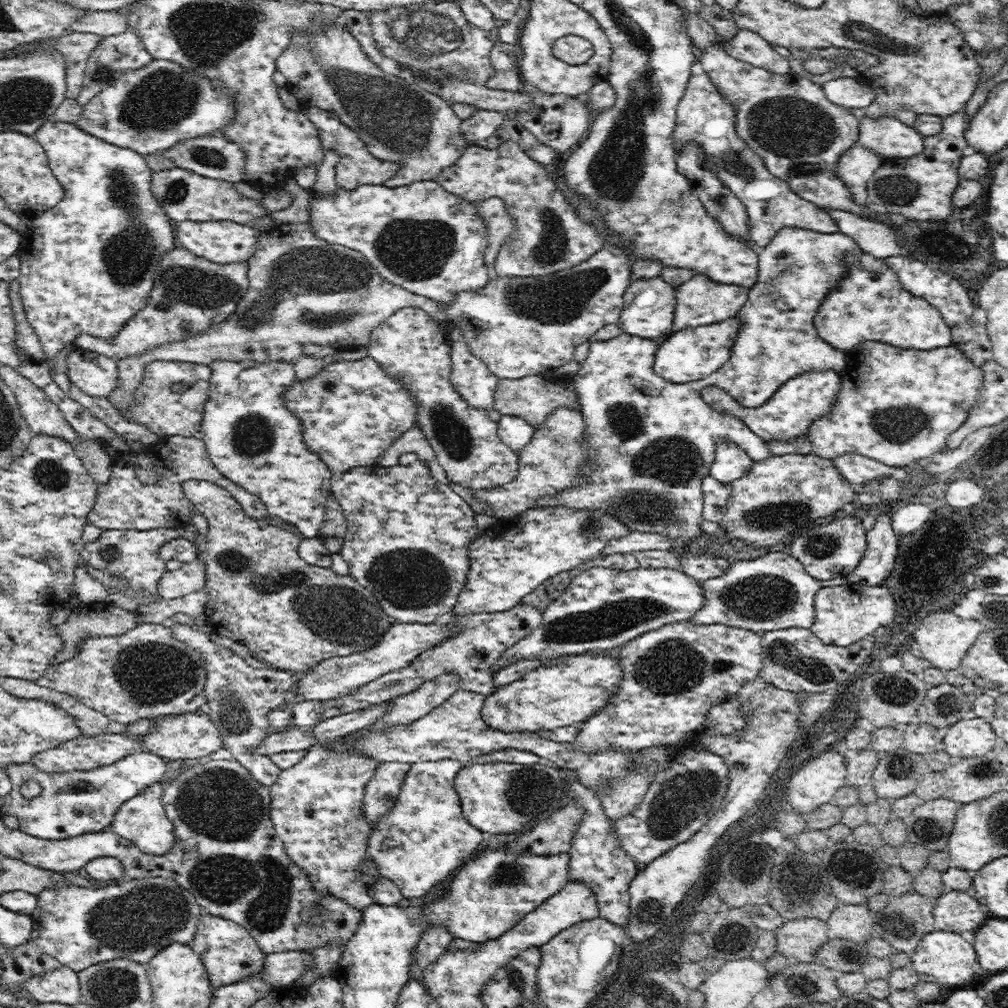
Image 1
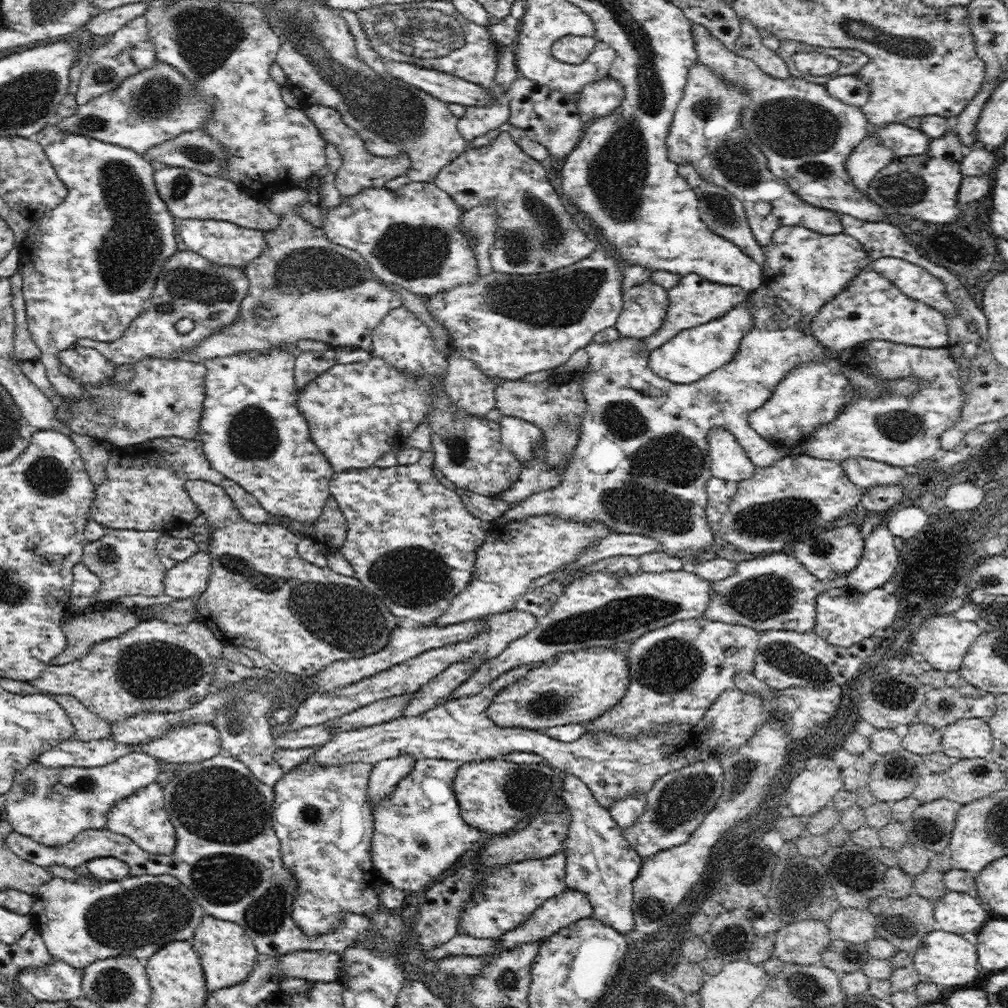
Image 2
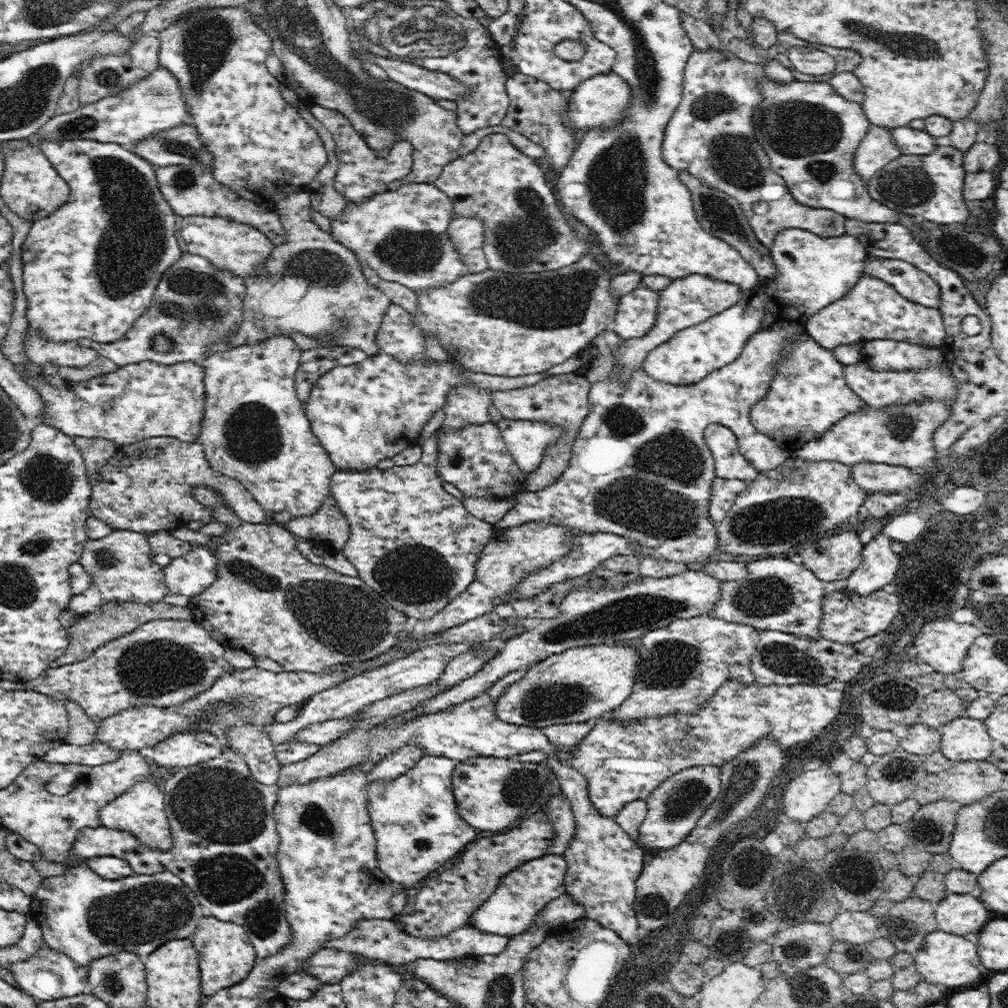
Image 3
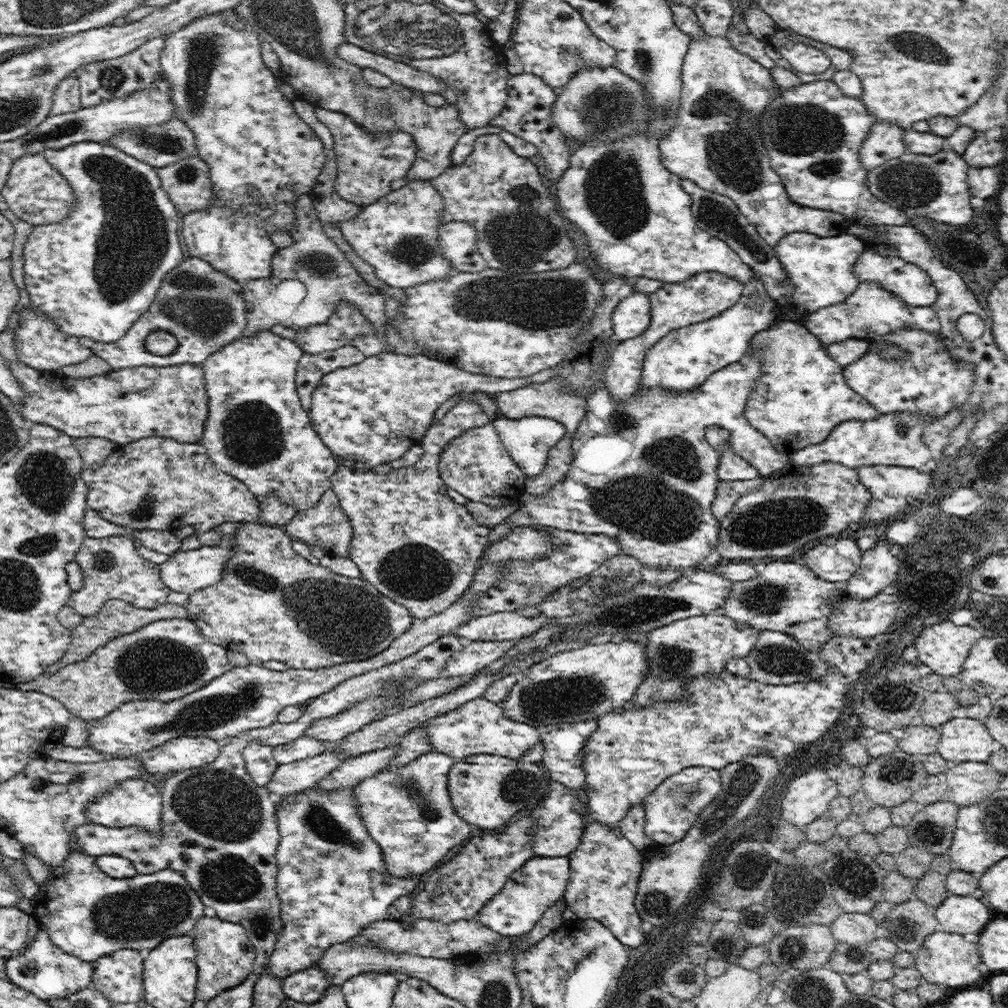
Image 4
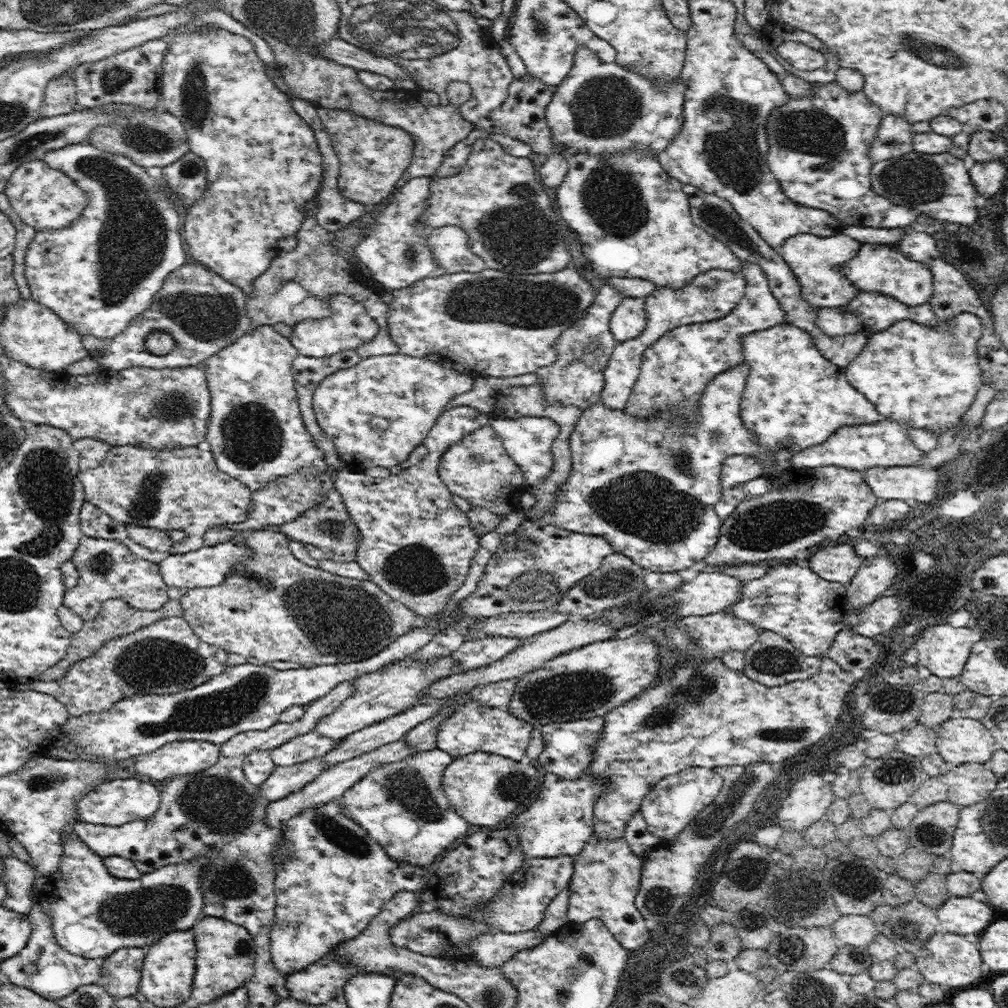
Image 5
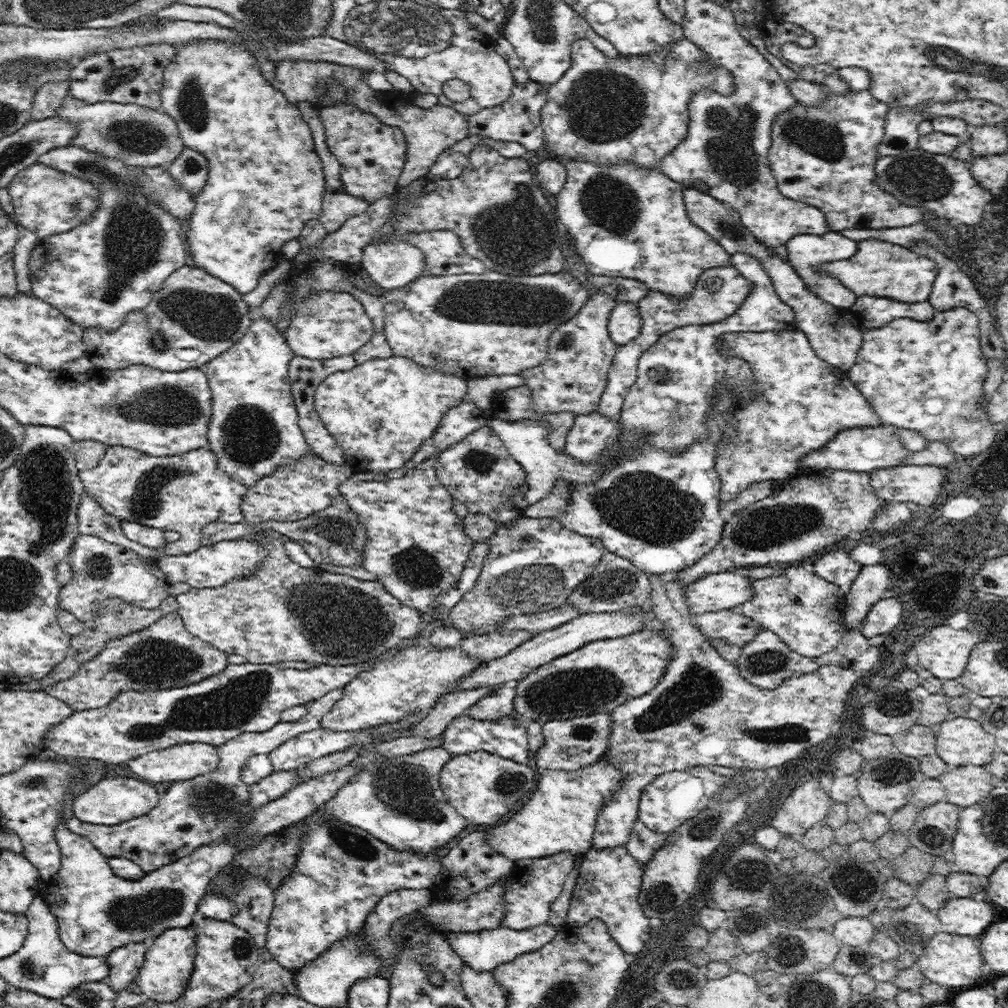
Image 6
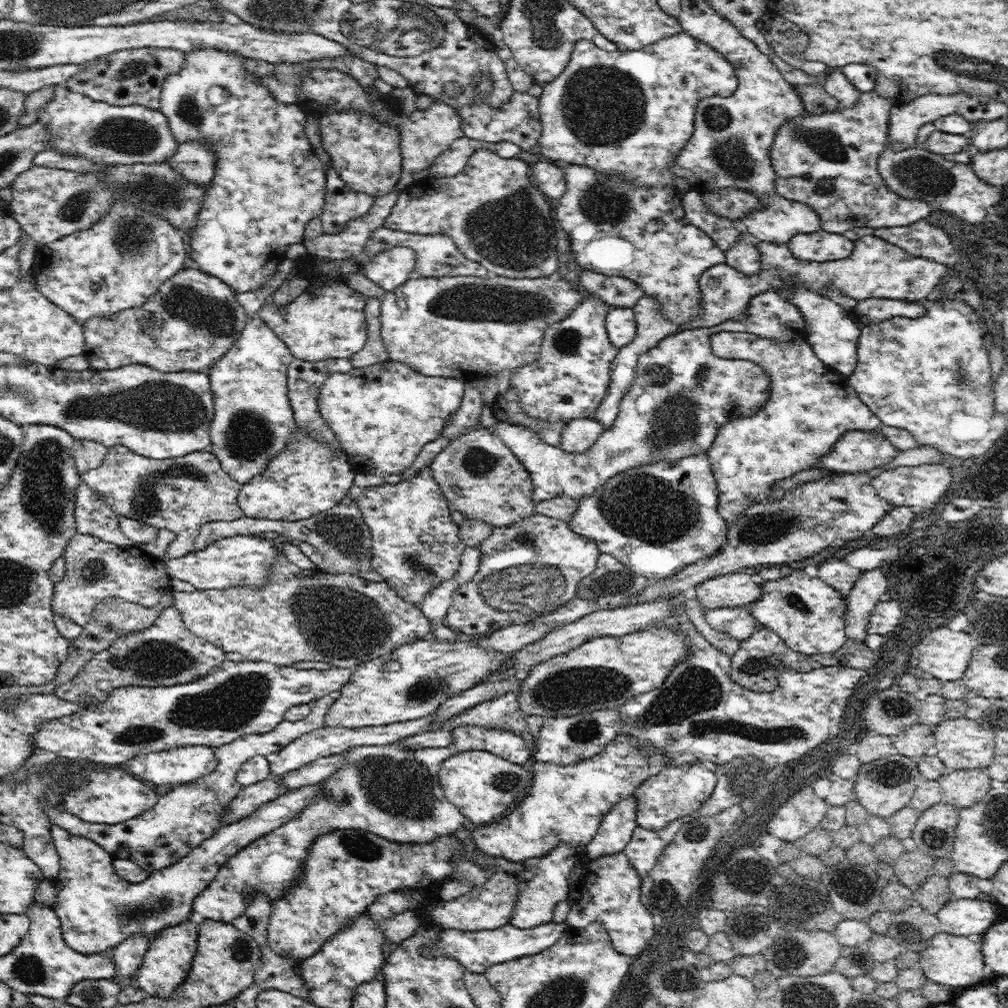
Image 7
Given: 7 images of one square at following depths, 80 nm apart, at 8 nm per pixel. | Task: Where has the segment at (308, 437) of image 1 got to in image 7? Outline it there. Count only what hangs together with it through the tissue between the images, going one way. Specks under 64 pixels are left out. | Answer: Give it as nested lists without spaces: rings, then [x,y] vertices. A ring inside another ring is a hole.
[[[387,359],[367,368],[352,368],[346,374],[331,374],[320,387],[318,410],[355,471],[384,478],[402,473],[424,445],[442,436],[451,414],[461,406],[465,384],[454,377],[426,376]]]

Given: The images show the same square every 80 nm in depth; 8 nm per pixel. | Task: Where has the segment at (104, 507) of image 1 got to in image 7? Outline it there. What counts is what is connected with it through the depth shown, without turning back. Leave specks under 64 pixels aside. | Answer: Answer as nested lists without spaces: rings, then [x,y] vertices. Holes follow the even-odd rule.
[[[114,445],[109,448],[102,464],[81,475],[81,480],[104,498],[119,516],[174,532],[176,538],[164,553],[166,559],[178,558],[194,550],[202,524],[215,520],[230,522],[243,515],[237,503],[242,484],[222,468],[219,458],[211,449],[156,460],[140,456],[127,446]]]

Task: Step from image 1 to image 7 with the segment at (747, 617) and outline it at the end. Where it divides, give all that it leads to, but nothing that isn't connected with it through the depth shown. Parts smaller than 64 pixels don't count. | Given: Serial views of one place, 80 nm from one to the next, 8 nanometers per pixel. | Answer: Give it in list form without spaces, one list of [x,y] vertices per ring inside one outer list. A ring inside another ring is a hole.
[[[793,569],[788,576],[762,583],[761,592],[762,598],[748,605],[750,614],[772,629],[788,648],[803,655],[823,655],[839,651],[847,641],[844,630],[847,596],[820,577],[811,578],[804,569]]]

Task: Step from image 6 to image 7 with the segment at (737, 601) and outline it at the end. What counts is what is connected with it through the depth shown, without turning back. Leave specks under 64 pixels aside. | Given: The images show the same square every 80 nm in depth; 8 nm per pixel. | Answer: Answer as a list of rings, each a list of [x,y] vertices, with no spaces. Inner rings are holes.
[[[740,572],[708,579],[692,592],[706,609],[744,607],[762,598],[761,585],[752,580],[752,575]]]

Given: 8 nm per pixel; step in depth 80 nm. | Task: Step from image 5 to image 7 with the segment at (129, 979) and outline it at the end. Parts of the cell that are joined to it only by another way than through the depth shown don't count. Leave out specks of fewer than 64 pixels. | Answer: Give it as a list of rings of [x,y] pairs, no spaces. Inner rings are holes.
[[[132,934],[112,950],[111,957],[116,965],[118,978],[128,978],[137,974],[149,948],[150,938],[143,934]]]

